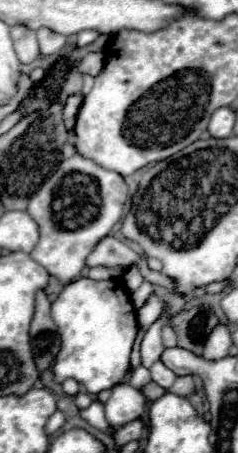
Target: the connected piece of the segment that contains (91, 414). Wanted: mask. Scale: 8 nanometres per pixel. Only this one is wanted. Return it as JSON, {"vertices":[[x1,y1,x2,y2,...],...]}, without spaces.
{"vertices":[[93,400,93,404,91,404,89,408,85,408,85,410,79,410,79,414,81,414,83,420,87,420,87,422,89,422,91,426,95,426,97,430,101,430,101,432,105,432,105,434,111,434,111,426,109,426,107,420,105,420,103,404,101,404,99,400]]}

